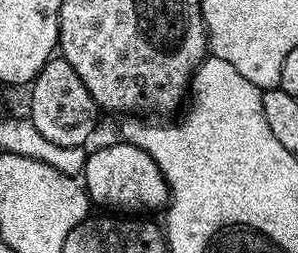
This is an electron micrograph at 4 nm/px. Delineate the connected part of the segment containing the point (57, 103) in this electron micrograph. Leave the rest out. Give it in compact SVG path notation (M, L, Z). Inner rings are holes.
M53 56L47 60L32 81L31 104L28 115L40 134L59 146L85 146L97 124L98 105L77 77L76 71L62 58Z

